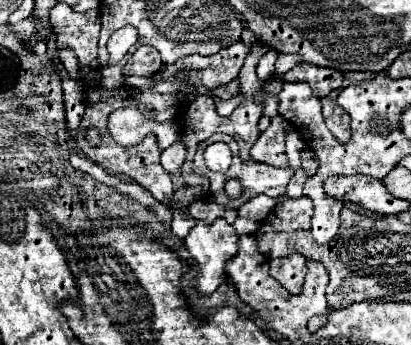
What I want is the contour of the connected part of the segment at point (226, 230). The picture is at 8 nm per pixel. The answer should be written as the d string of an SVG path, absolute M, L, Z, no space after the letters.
M217 218L213 222L203 222L203 220L197 220L195 226L191 228L191 232L187 234L185 238L185 248L189 250L189 254L193 256L193 260L197 262L197 268L199 268L199 274L195 278L197 282L197 290L203 294L203 296L209 296L213 294L219 284L225 280L227 272L225 272L225 266L227 262L237 256L239 252L239 234L235 232L235 228L231 224L227 224L223 218Z

